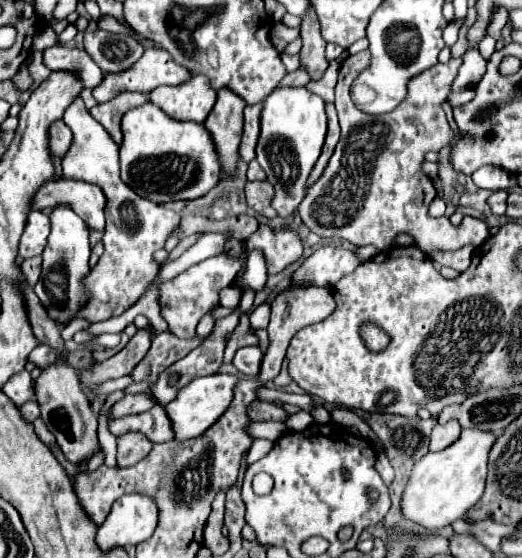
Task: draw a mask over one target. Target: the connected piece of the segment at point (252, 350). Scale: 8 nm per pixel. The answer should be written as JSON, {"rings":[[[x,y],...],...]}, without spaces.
{"rings":[[[245,346],[239,348],[235,358],[233,358],[233,366],[243,372],[249,378],[255,378],[261,370],[261,360],[263,360],[263,352],[257,346]]]}

